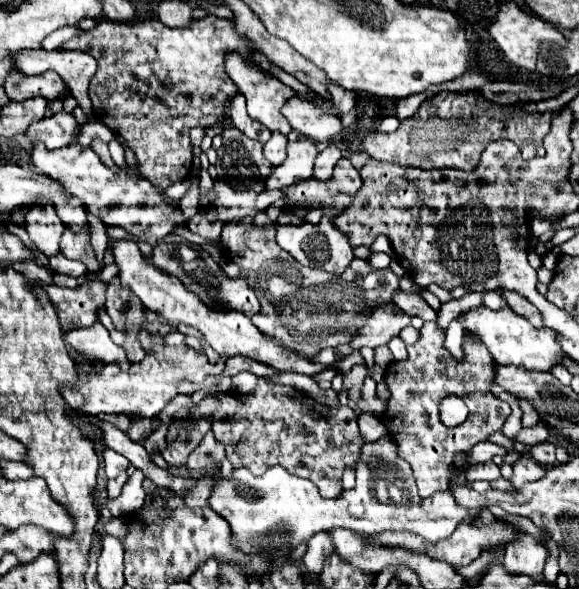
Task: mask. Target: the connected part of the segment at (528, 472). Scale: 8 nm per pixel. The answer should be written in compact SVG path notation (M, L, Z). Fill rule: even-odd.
M523 455L519 461L513 463L513 477L509 481L513 487L521 487L523 483L537 481L543 475L545 475L545 469L539 463L535 463L535 459L531 455L529 457Z

